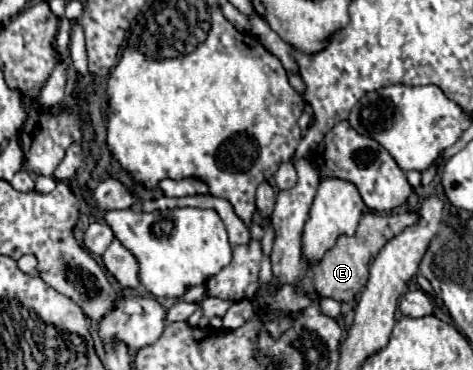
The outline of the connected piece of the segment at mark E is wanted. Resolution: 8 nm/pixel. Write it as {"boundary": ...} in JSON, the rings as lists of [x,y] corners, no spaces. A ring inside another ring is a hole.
{"boundary":[[[373,212],[363,214],[355,236],[351,236],[351,238],[341,236],[337,240],[335,248],[331,248],[331,252],[327,252],[327,256],[323,256],[323,260],[313,268],[313,286],[315,286],[317,294],[323,296],[323,298],[333,298],[337,302],[353,302],[357,298],[357,294],[367,284],[371,260],[379,254],[379,250],[393,236],[397,236],[401,230],[411,226],[415,220],[417,220],[417,214],[409,214],[409,212],[387,214],[387,216],[379,216],[379,214],[373,214]]]}

